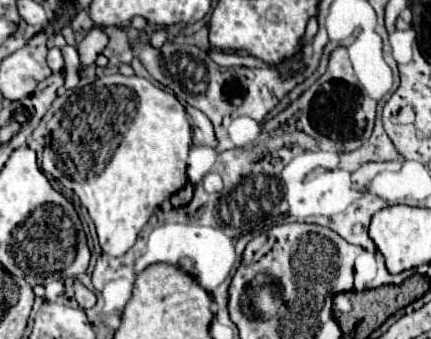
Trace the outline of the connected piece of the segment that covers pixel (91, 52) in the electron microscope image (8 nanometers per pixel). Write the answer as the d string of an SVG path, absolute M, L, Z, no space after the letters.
M93 27L85 39L79 43L79 57L81 57L81 65L87 67L91 63L95 63L95 57L105 49L107 45L107 33L101 27Z

